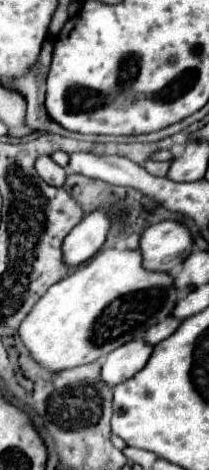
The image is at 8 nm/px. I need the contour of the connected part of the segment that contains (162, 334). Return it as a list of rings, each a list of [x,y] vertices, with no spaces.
[[[168,316],[164,322],[158,322],[158,324],[154,324],[150,330],[146,330],[146,334],[142,336],[142,340],[144,342],[148,342],[150,346],[156,346],[158,342],[162,342],[164,338],[168,338],[176,328],[178,328],[178,320],[176,318],[172,318],[172,316]]]

